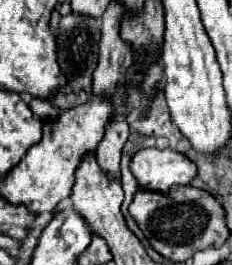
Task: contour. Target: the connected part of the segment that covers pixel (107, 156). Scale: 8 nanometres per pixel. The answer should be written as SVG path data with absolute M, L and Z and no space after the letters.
M118 113L110 125L106 125L106 135L98 143L96 149L96 159L102 165L102 169L112 177L120 177L120 155L122 147L128 139L128 123L126 123L126 113Z

